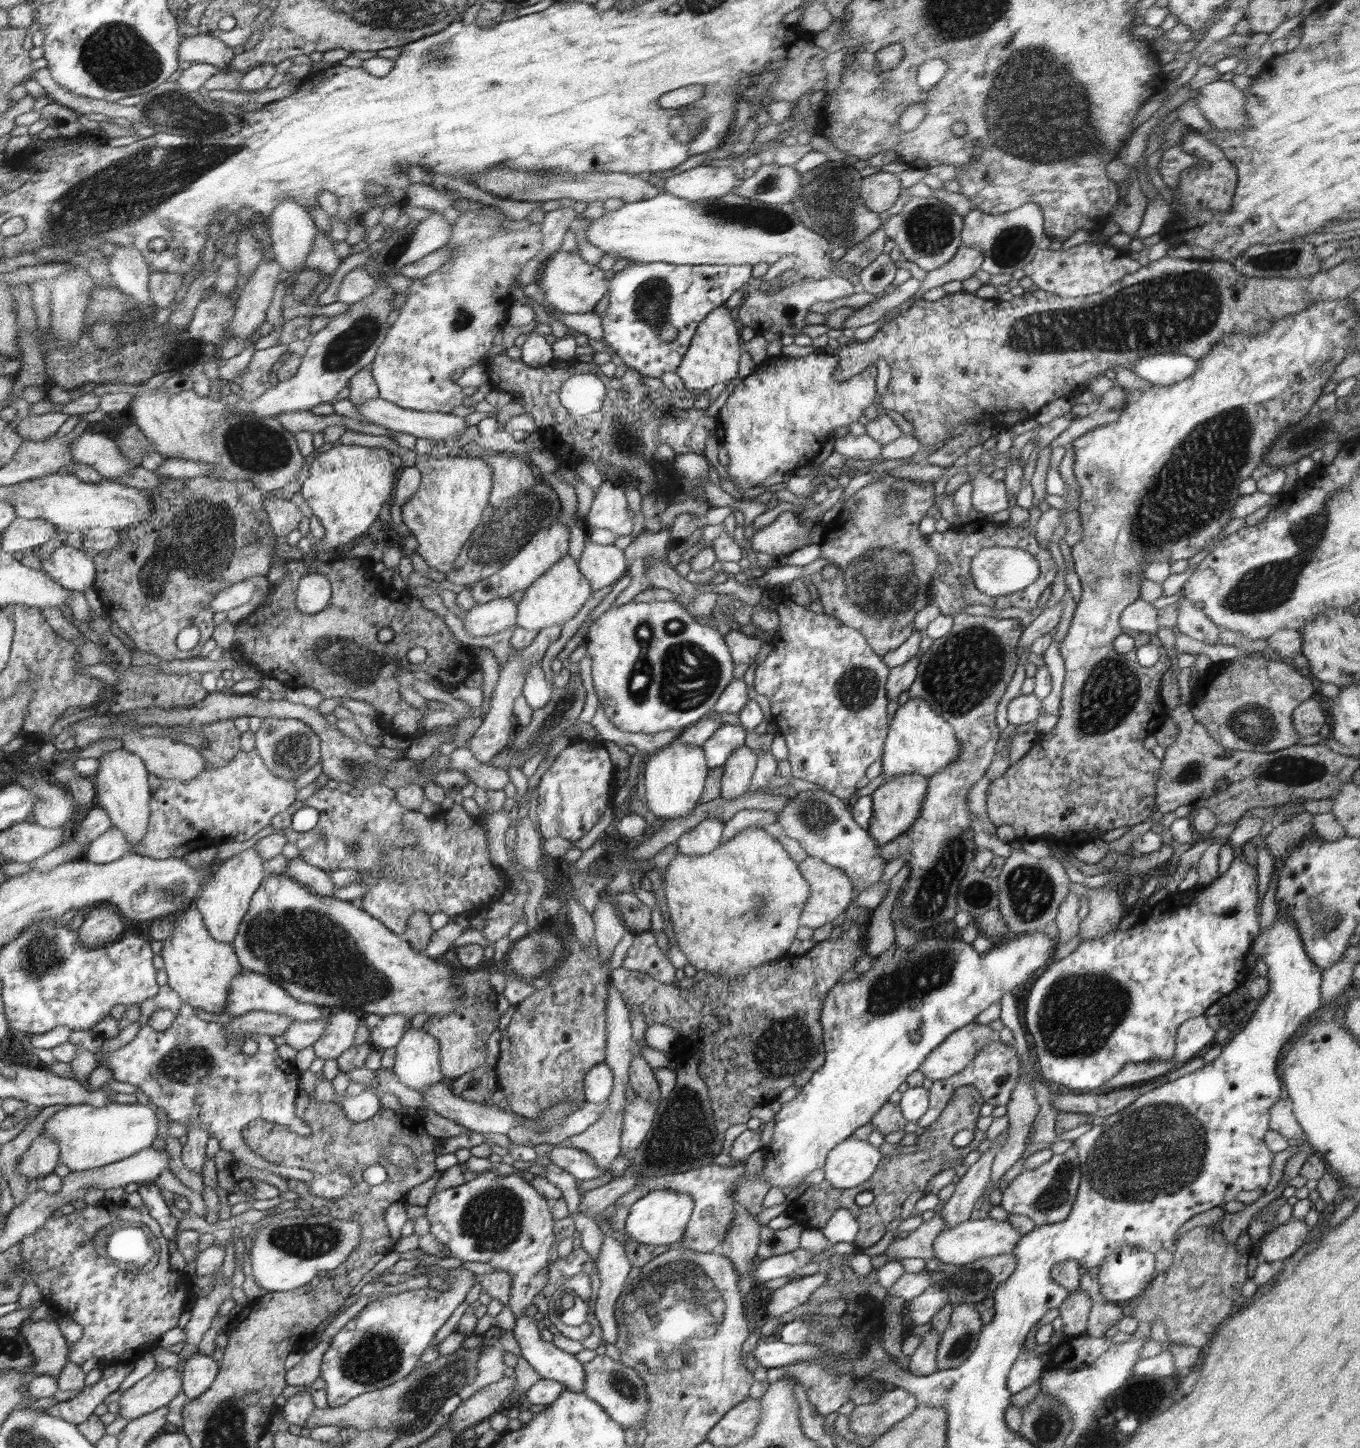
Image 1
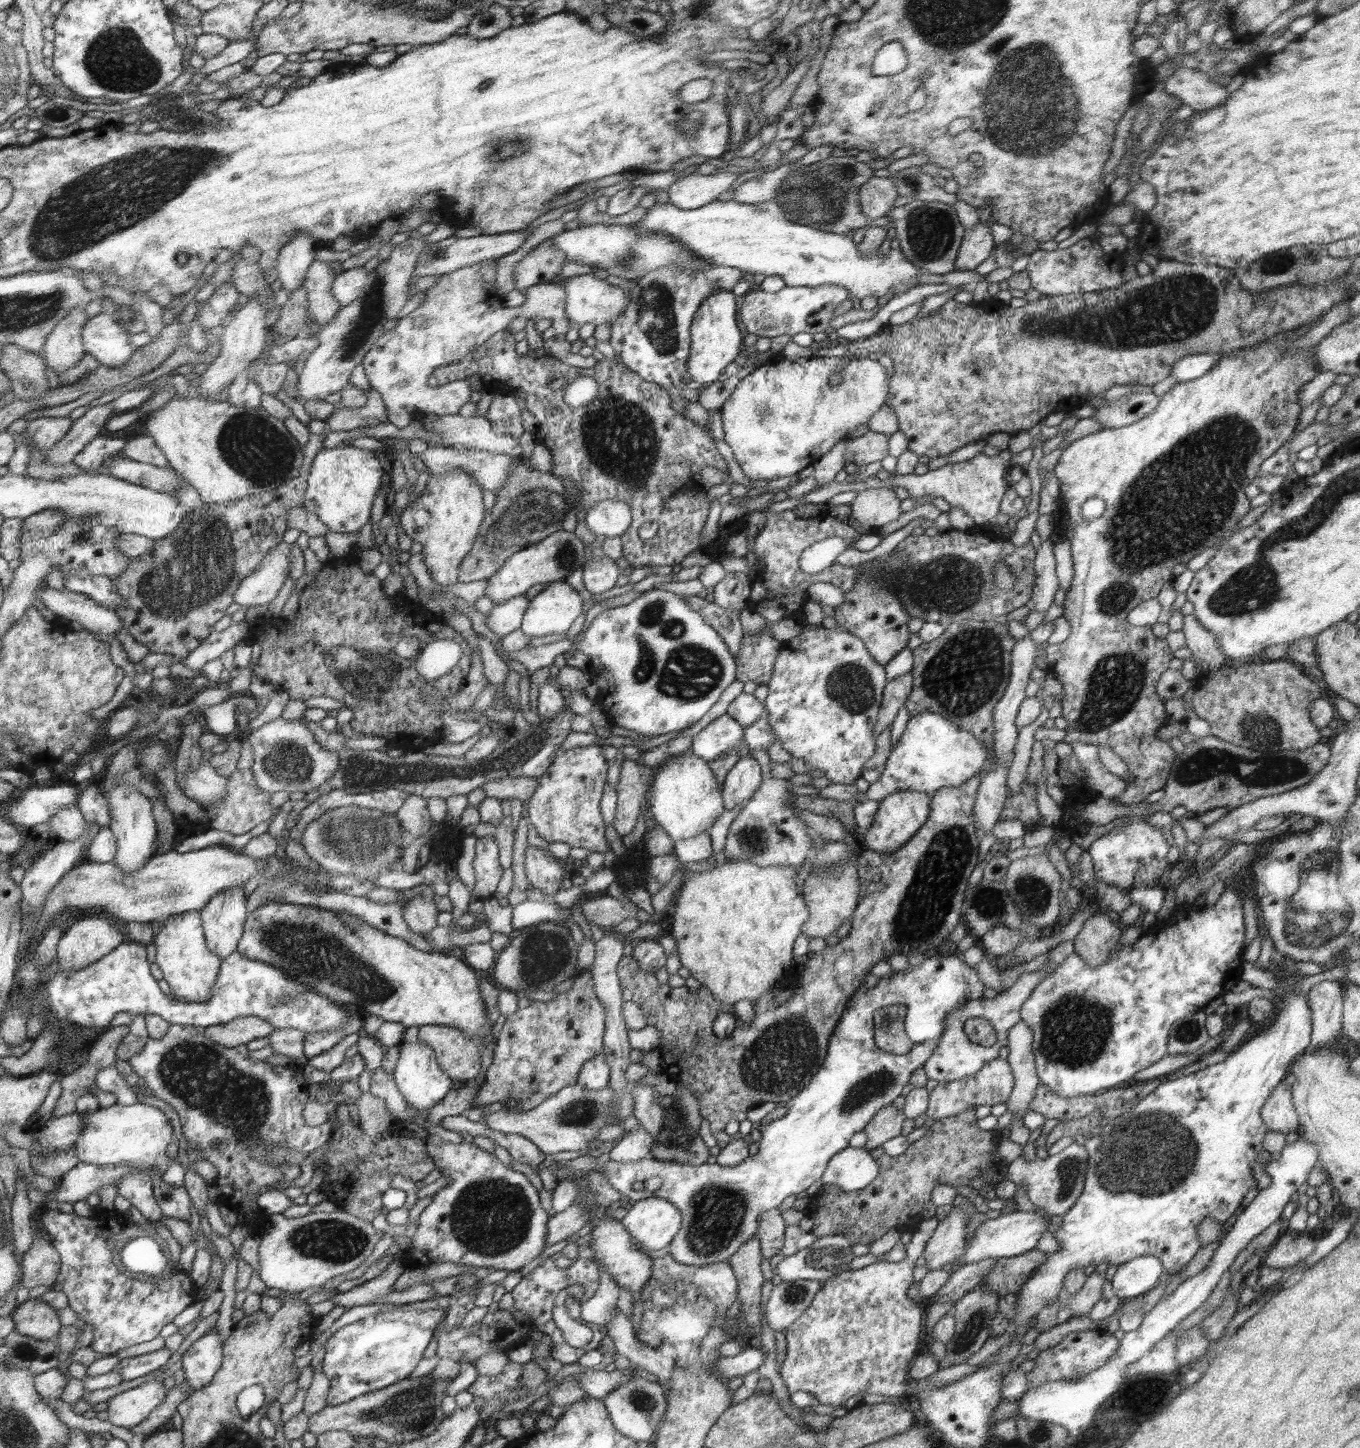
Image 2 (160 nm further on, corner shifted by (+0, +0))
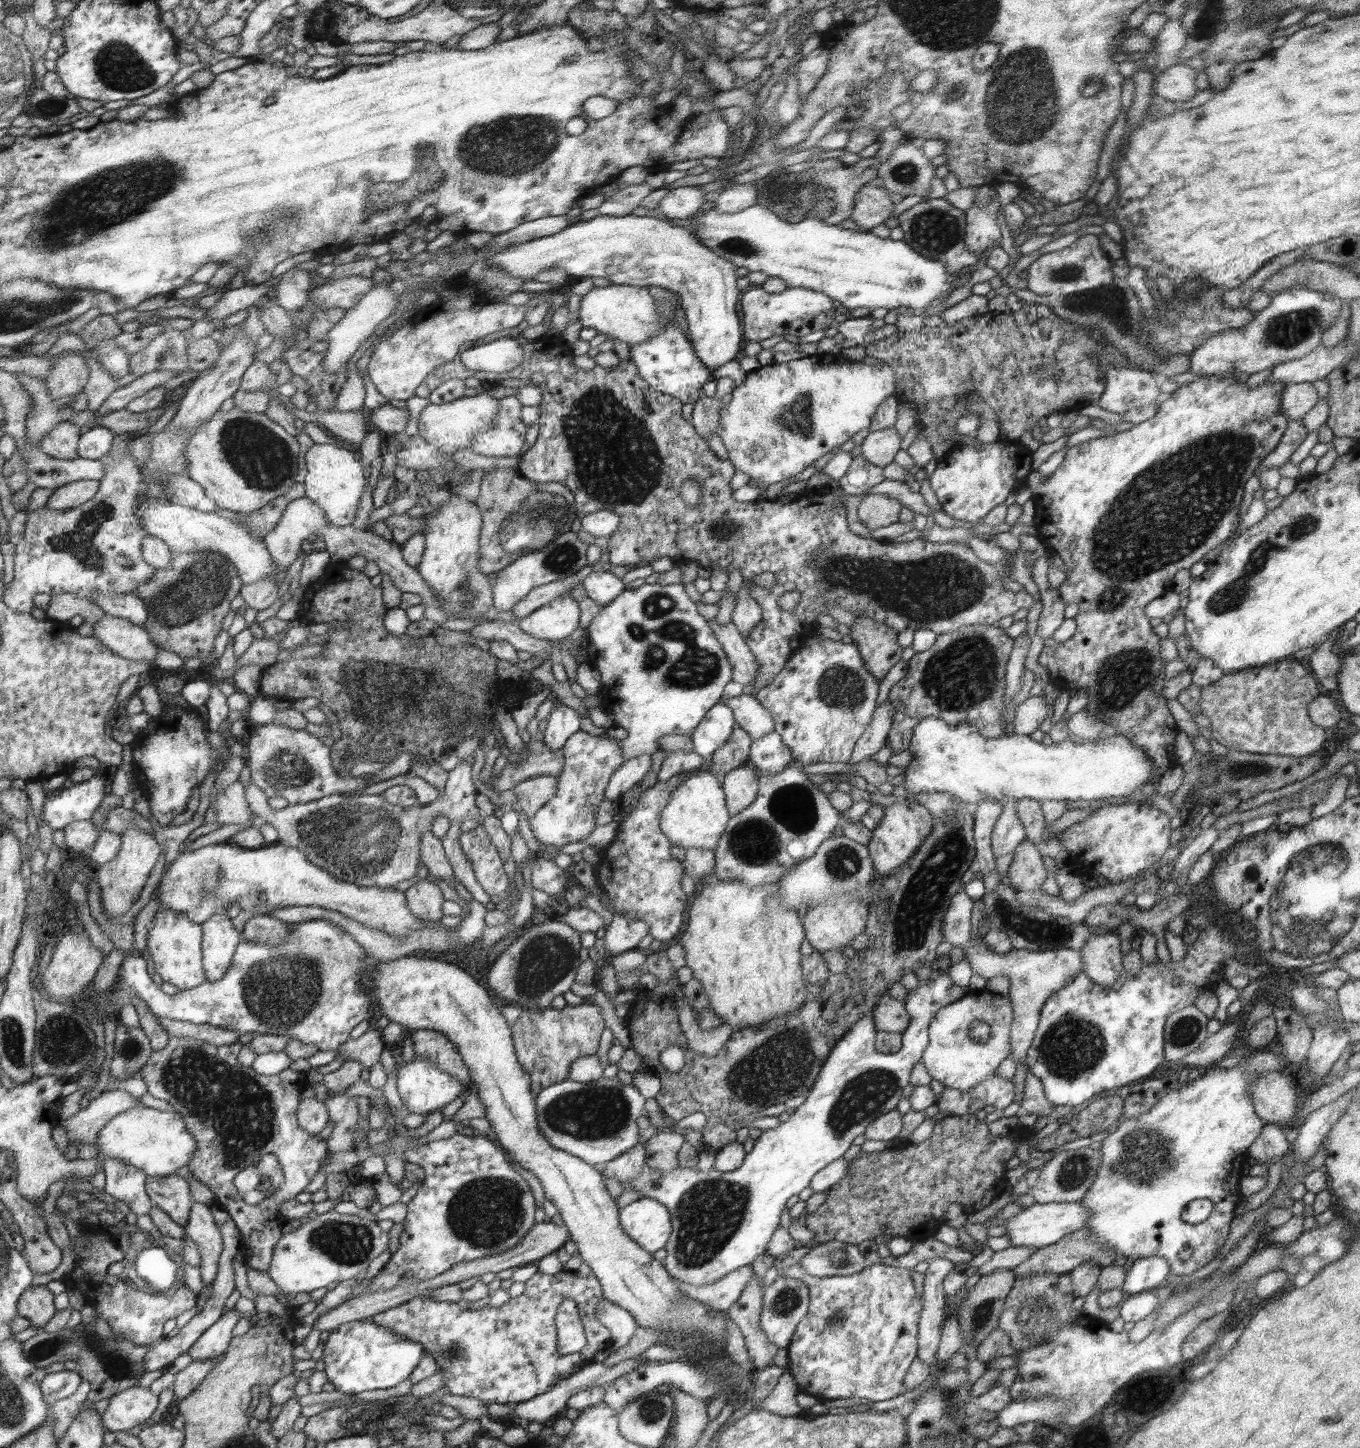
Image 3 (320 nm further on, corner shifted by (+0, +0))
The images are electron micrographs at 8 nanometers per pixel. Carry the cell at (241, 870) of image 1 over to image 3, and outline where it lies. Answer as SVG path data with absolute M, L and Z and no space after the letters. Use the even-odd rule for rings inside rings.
M225 908L201 924L204 929L203 963L208 985L225 976L244 938L240 929L228 918L227 910Z

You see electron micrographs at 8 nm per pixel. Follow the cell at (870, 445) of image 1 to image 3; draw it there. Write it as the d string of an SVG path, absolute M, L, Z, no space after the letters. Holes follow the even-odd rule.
M896 427L879 431L870 430L861 445L865 460L884 468L893 462L896 452L901 450L901 436Z

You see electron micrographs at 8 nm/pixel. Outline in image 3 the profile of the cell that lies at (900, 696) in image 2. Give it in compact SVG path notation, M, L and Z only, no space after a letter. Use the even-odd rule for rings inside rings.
M885 700L882 705L877 706L872 722L857 741L853 759L849 762L850 765L862 762L865 758L872 757L884 748L884 745L887 744L893 716L894 705L891 700Z

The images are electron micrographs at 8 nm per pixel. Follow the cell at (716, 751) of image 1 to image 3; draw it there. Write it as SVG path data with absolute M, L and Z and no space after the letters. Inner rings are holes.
M724 702L714 704L690 735L693 752L709 760L718 748L728 742L736 724L733 709Z

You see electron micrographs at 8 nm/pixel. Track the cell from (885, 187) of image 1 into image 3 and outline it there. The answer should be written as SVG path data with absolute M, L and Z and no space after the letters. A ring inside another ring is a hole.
M866 185L857 195L857 208L850 220L862 230L870 231L887 223L894 216L894 192L883 187Z

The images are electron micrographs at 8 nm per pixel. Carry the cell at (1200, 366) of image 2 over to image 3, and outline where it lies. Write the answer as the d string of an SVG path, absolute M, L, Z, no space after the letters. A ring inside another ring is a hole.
M1304 285L1277 292L1252 322L1239 329L1214 333L1195 348L1191 352L1189 371L1206 376L1234 373L1247 377L1304 358L1323 344L1323 332L1333 326L1344 303L1338 297L1324 298L1320 291L1310 290Z

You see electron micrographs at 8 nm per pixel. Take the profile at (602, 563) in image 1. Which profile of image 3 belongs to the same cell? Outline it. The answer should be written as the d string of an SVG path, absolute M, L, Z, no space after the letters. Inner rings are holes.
M609 570L591 571L581 582L587 595L598 605L608 605L625 591L622 578Z

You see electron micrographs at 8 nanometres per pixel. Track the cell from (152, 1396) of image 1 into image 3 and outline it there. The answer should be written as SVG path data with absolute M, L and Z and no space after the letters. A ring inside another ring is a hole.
M146 1387L127 1388L109 1399L103 1413L109 1432L130 1431L132 1427L150 1420L158 1406L158 1395Z

